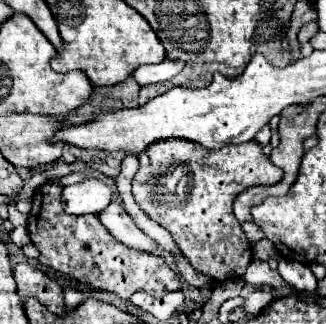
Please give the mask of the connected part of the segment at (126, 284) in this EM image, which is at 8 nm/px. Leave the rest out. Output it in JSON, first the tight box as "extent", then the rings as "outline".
{"extent":[28,182,182,300],"outline":[[[46,182],[44,186],[40,186],[34,192],[34,204],[28,216],[28,234],[32,238],[32,244],[40,250],[40,262],[44,266],[50,266],[62,274],[68,274],[70,278],[88,284],[96,290],[108,290],[112,294],[116,294],[118,298],[130,300],[130,296],[134,292],[146,292],[150,296],[164,296],[166,292],[174,292],[174,290],[182,290],[182,278],[164,262],[162,256],[158,254],[150,254],[150,252],[140,252],[134,248],[126,248],[122,242],[118,242],[98,220],[98,216],[94,214],[84,214],[84,216],[68,216],[62,210],[60,204],[60,192],[62,186],[56,182]]]}

